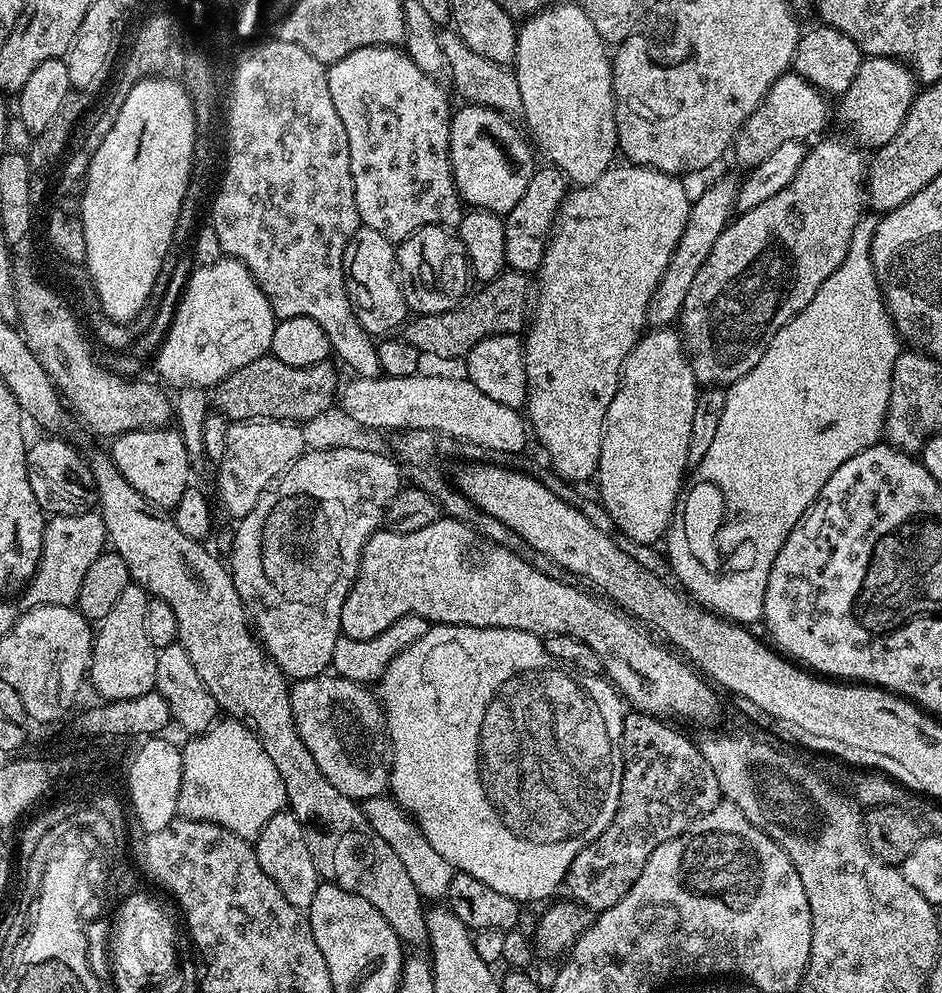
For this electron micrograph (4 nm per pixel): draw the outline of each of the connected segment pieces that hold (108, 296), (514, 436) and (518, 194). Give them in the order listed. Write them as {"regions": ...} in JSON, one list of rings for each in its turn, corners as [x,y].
{"regions":[[[[149,78],[138,81],[130,90],[130,94],[126,95],[126,100],[122,104],[122,108],[115,119],[113,129],[110,130],[106,138],[102,140],[102,146],[98,146],[98,150],[94,150],[94,158],[88,167],[88,174],[83,181],[84,197],[80,200],[80,210],[78,217],[82,226],[85,228],[85,258],[83,263],[88,266],[88,276],[90,284],[96,288],[96,296],[100,299],[101,308],[112,321],[127,322],[134,320],[139,311],[142,310],[147,302],[151,288],[158,278],[160,267],[166,254],[173,251],[175,226],[179,220],[180,212],[184,208],[183,198],[189,190],[189,180],[192,174],[193,156],[195,154],[196,142],[196,116],[192,108],[192,97],[189,96],[187,88],[179,79],[166,80],[168,78]]],[[[381,374],[374,378],[352,378],[339,393],[339,407],[355,421],[377,430],[425,428],[451,437],[453,441],[477,444],[491,453],[505,452],[512,457],[527,449],[524,447],[528,436],[530,440],[530,428],[517,409],[494,402],[494,398],[482,394],[467,378],[451,380],[448,376],[424,375],[394,378]]],[[[470,103],[460,107],[464,108],[457,107],[452,113],[448,153],[461,201],[472,208],[507,214],[526,194],[526,186],[530,186],[530,178],[536,173],[538,161],[533,141],[498,110]]]]}

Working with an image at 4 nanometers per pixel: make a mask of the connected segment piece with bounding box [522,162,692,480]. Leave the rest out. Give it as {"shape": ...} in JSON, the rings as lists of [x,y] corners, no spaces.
{"shape":[[[620,162],[611,166],[597,181],[592,184],[576,186],[569,191],[556,212],[556,223],[552,226],[552,234],[538,269],[540,276],[540,293],[534,296],[534,311],[523,337],[524,365],[528,379],[528,403],[526,405],[526,420],[531,431],[540,439],[542,447],[548,451],[552,459],[552,468],[564,480],[588,480],[597,475],[600,466],[600,451],[604,437],[604,423],[610,402],[614,402],[614,394],[620,385],[620,372],[624,369],[630,350],[640,341],[646,331],[648,315],[646,306],[650,306],[650,298],[662,278],[666,274],[666,266],[670,266],[670,258],[674,254],[674,246],[678,246],[678,238],[682,238],[682,230],[686,230],[686,220],[692,209],[692,200],[684,189],[685,181],[668,172],[659,172],[647,164]]]}

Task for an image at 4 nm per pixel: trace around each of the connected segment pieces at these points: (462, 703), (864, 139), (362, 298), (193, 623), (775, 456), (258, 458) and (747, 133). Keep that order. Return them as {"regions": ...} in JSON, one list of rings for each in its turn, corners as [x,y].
{"regions":[[[[432,624],[428,632],[422,634],[422,638],[418,642],[406,646],[406,650],[399,652],[390,662],[390,666],[386,666],[386,670],[380,675],[378,681],[378,699],[384,710],[386,736],[390,741],[391,795],[397,804],[415,820],[422,834],[426,836],[426,841],[430,842],[430,845],[434,846],[435,850],[438,850],[446,858],[456,872],[465,872],[474,878],[479,878],[482,882],[486,882],[486,886],[491,886],[494,890],[507,894],[509,898],[527,902],[527,900],[544,899],[544,901],[547,901],[549,898],[555,897],[557,895],[557,893],[555,894],[556,887],[559,889],[563,885],[564,875],[570,870],[570,862],[574,862],[577,854],[590,842],[594,842],[594,838],[598,838],[598,834],[602,834],[602,830],[606,830],[606,826],[610,826],[610,822],[618,810],[618,798],[622,794],[622,774],[624,773],[624,739],[622,738],[622,730],[624,729],[626,704],[615,687],[607,679],[597,678],[592,674],[584,674],[577,678],[565,665],[557,664],[553,660],[551,654],[544,648],[543,639],[534,632],[523,632],[513,628],[475,628],[474,626],[458,626],[457,624]]],[[[869,56],[861,59],[854,82],[839,97],[840,120],[852,128],[855,143],[860,146],[872,144],[873,149],[881,148],[898,134],[908,117],[912,99],[916,97],[918,81],[909,65],[891,56]]],[[[361,226],[348,239],[344,251],[344,281],[353,317],[373,338],[395,333],[409,319],[410,309],[396,267],[396,248],[378,230]]],[[[111,455],[96,456],[90,460],[90,465],[93,474],[93,482],[95,484],[95,499],[98,501],[98,511],[100,517],[104,520],[104,528],[108,531],[107,543],[110,545],[111,551],[118,553],[122,558],[122,562],[126,562],[128,567],[129,577],[135,583],[139,584],[149,597],[157,596],[166,602],[170,602],[170,606],[174,610],[174,618],[178,618],[178,634],[176,639],[186,650],[186,654],[190,654],[190,662],[194,662],[194,670],[198,670],[198,678],[202,678],[202,682],[206,682],[206,690],[210,690],[210,694],[216,699],[217,705],[221,709],[224,708],[229,717],[233,720],[240,721],[248,727],[253,734],[258,738],[258,742],[262,742],[262,750],[266,750],[266,754],[270,754],[270,762],[274,762],[274,767],[278,770],[278,775],[282,778],[282,786],[286,786],[286,794],[288,795],[287,807],[298,818],[298,822],[302,826],[302,830],[306,834],[306,846],[310,846],[310,858],[314,858],[314,866],[321,870],[332,868],[331,879],[338,887],[347,892],[357,892],[362,898],[366,898],[366,902],[370,902],[370,906],[374,906],[374,910],[378,910],[378,914],[382,914],[382,918],[386,918],[386,922],[390,922],[390,926],[394,930],[394,934],[398,934],[398,938],[405,945],[411,944],[423,945],[428,938],[426,930],[426,900],[420,896],[414,884],[410,882],[410,877],[406,874],[406,869],[402,866],[402,861],[394,854],[390,846],[386,844],[385,839],[380,838],[378,834],[370,826],[370,822],[363,813],[361,805],[357,801],[346,798],[346,794],[342,794],[342,790],[334,790],[334,786],[330,786],[330,782],[326,782],[326,774],[322,774],[322,770],[318,770],[318,762],[314,762],[314,754],[310,754],[310,750],[306,750],[306,742],[302,742],[302,738],[298,734],[298,726],[294,722],[294,710],[292,709],[292,698],[290,695],[290,680],[285,676],[284,671],[268,657],[268,653],[264,650],[264,645],[254,635],[253,629],[250,627],[250,621],[244,611],[244,603],[238,598],[238,590],[232,581],[231,571],[227,567],[220,565],[220,560],[216,556],[211,556],[204,549],[205,545],[199,540],[190,538],[186,534],[182,534],[182,530],[177,526],[175,519],[165,509],[152,504],[146,498],[142,498],[142,494],[138,494],[138,490],[134,490],[134,486],[130,486],[130,482],[126,482],[126,478],[122,478],[122,474],[116,468]]],[[[872,214],[861,216],[858,226],[854,226],[854,234],[850,238],[850,250],[846,250],[846,258],[822,286],[818,286],[818,294],[810,298],[806,307],[797,314],[793,320],[786,322],[778,334],[768,343],[766,354],[758,358],[758,366],[750,370],[742,378],[738,378],[726,388],[726,407],[722,410],[722,423],[718,426],[714,442],[702,458],[700,465],[691,473],[690,483],[682,496],[682,512],[684,517],[680,520],[680,528],[669,527],[666,533],[666,545],[668,544],[668,564],[672,572],[677,576],[679,587],[693,600],[704,605],[725,620],[734,620],[738,624],[752,626],[764,615],[764,599],[766,598],[766,582],[770,578],[770,566],[774,566],[774,558],[778,558],[778,550],[782,550],[782,542],[794,530],[794,526],[806,514],[806,510],[820,496],[822,486],[854,454],[866,450],[870,445],[877,443],[884,434],[884,419],[890,406],[890,382],[894,374],[894,362],[899,358],[902,351],[902,341],[897,333],[896,326],[892,322],[892,313],[888,311],[888,305],[884,302],[884,296],[880,292],[880,283],[874,274],[872,265],[872,239],[876,233],[877,217]]],[[[238,420],[229,423],[226,430],[226,451],[218,461],[220,473],[216,486],[220,490],[220,504],[239,522],[258,502],[260,495],[268,491],[277,478],[292,462],[306,451],[304,429],[299,423],[286,420]]],[[[795,70],[783,72],[774,82],[774,86],[770,86],[754,114],[750,114],[750,118],[746,118],[746,122],[738,130],[730,149],[731,155],[736,155],[737,162],[744,170],[751,170],[758,162],[770,158],[770,154],[774,154],[774,150],[778,150],[782,142],[811,141],[820,134],[815,132],[822,131],[828,124],[828,103],[829,97],[810,82],[806,82],[806,78],[799,76]]]]}

